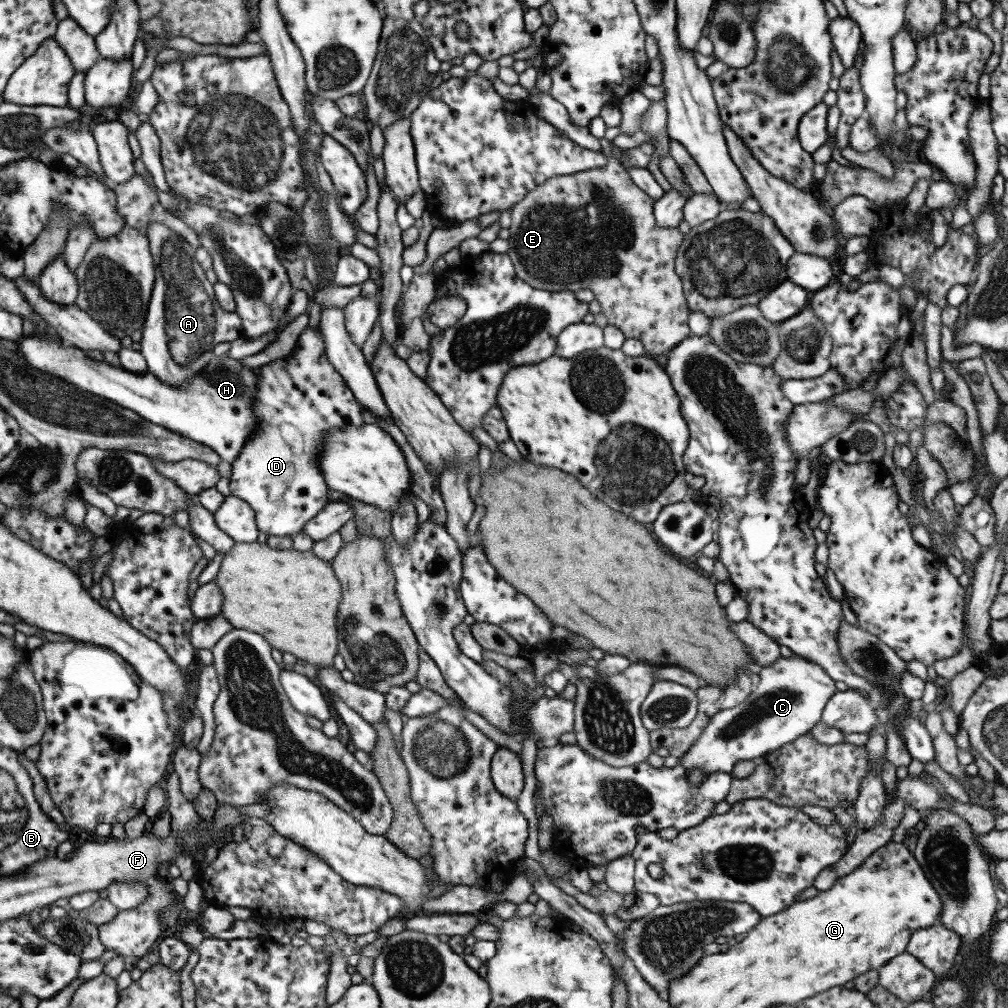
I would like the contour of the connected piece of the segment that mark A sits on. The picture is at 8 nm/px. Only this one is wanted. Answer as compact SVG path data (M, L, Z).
M150 223L145 236L150 240L150 253L156 267L156 282L150 297L145 323L136 337L142 349L139 351L147 362L147 370L155 374L163 383L183 387L187 380L199 374L208 364L218 364L227 357L215 356L214 348L222 342L230 342L243 337L242 319L235 312L222 310L215 295L213 285L208 282L205 271L196 262L196 249L177 238L164 223Z

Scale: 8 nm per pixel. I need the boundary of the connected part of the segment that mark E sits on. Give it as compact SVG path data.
M610 160L610 164L606 163L604 166L588 171L553 176L539 184L534 190L527 192L524 199L513 206L510 212L512 215L512 225L509 228L510 237L507 239L510 249L507 254L511 258L518 278L530 284L530 287L550 292L560 292L561 290L576 292L578 289L590 289L595 294L595 299L601 304L601 312L606 315L608 324L620 329L625 339L640 340L647 356L668 354L674 347L678 347L682 340L692 334L688 327L690 308L687 306L680 276L674 270L674 260L676 260L678 248L682 245L685 235L680 232L679 227L658 228L653 212L654 204L655 201L632 181L625 166L618 164L616 160Z

